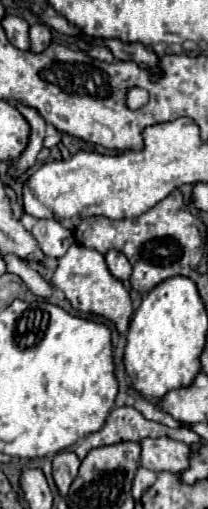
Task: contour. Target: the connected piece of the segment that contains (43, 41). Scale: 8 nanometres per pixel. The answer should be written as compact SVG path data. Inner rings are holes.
M40 22L32 24L30 26L30 52L34 52L34 54L44 52L50 44L50 38L52 38L52 34L50 34L48 26L44 26Z

